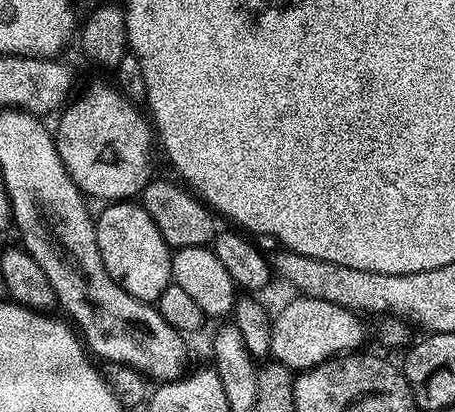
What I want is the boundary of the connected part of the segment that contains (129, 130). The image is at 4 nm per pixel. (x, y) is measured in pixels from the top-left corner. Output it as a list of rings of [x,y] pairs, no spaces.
[[[110,84],[92,85],[57,117],[54,145],[83,194],[101,202],[126,202],[141,194],[152,179],[154,156],[150,151],[156,148],[156,132],[144,112],[142,117],[141,107]]]

